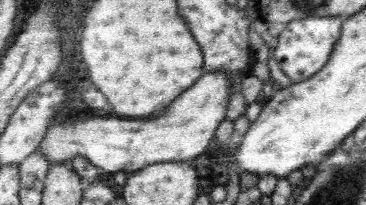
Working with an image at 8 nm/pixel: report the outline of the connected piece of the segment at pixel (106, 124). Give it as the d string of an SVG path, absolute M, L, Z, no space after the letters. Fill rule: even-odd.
M212 71L207 73L191 91L183 93L179 101L171 105L171 109L165 111L165 115L159 113L157 119L143 119L143 121L131 121L131 119L115 119L115 117L93 117L93 119L75 119L75 121L56 122L51 126L47 138L43 145L38 149L51 163L65 163L70 165L75 157L83 155L97 167L117 173L117 171L127 171L128 173L141 171L149 165L157 163L192 163L201 157L209 145L218 137L217 131L228 119L231 99L234 94L234 83L226 71Z

